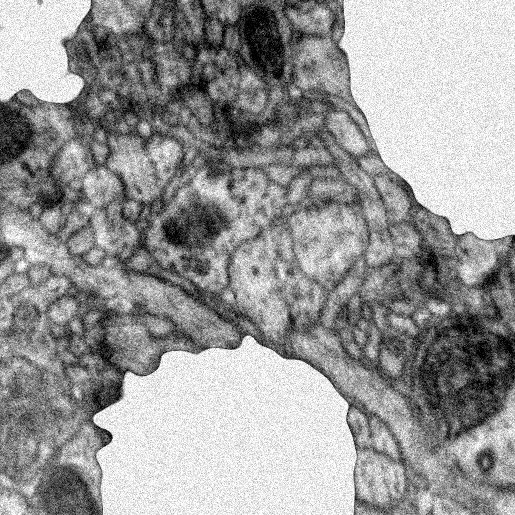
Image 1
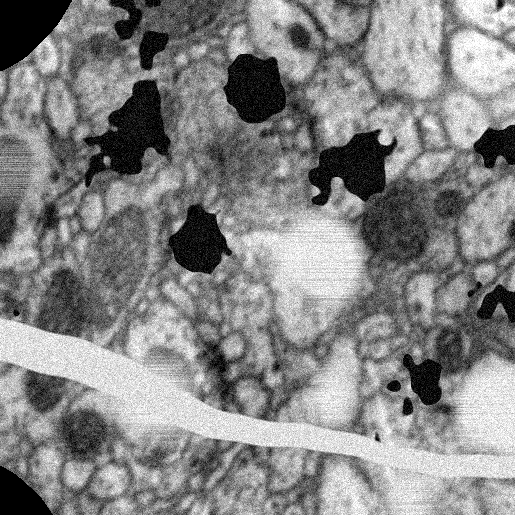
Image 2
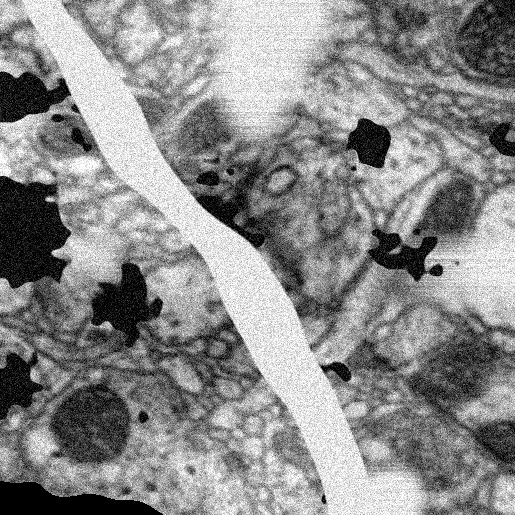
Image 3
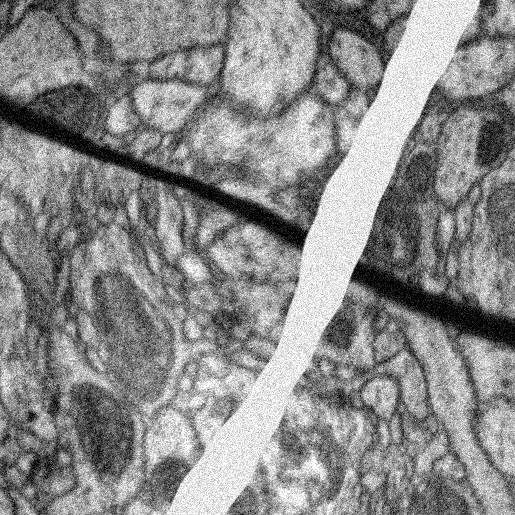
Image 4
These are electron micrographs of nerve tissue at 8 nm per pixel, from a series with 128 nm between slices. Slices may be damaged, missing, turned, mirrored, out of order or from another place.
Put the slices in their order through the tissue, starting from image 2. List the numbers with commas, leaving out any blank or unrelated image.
2, 4, 1, 3

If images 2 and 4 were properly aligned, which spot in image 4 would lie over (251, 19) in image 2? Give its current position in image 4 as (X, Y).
(116, 108)

